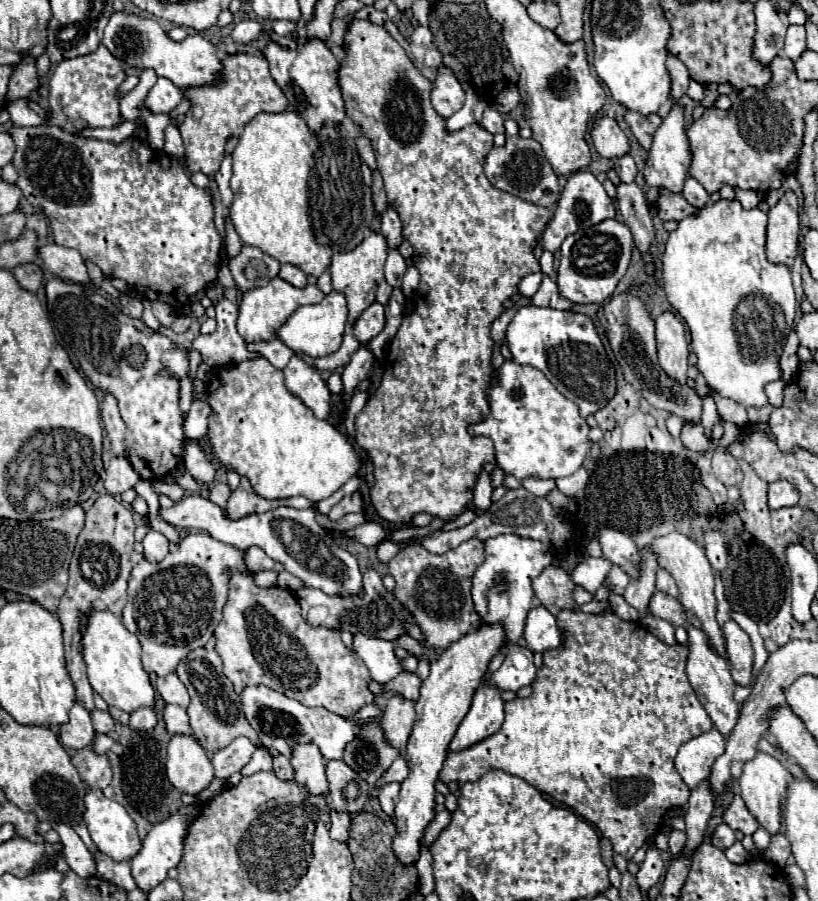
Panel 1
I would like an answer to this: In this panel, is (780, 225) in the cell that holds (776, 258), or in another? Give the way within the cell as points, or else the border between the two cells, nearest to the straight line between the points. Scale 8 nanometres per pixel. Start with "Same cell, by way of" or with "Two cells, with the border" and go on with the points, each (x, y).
Same cell, by way of (778, 242)

